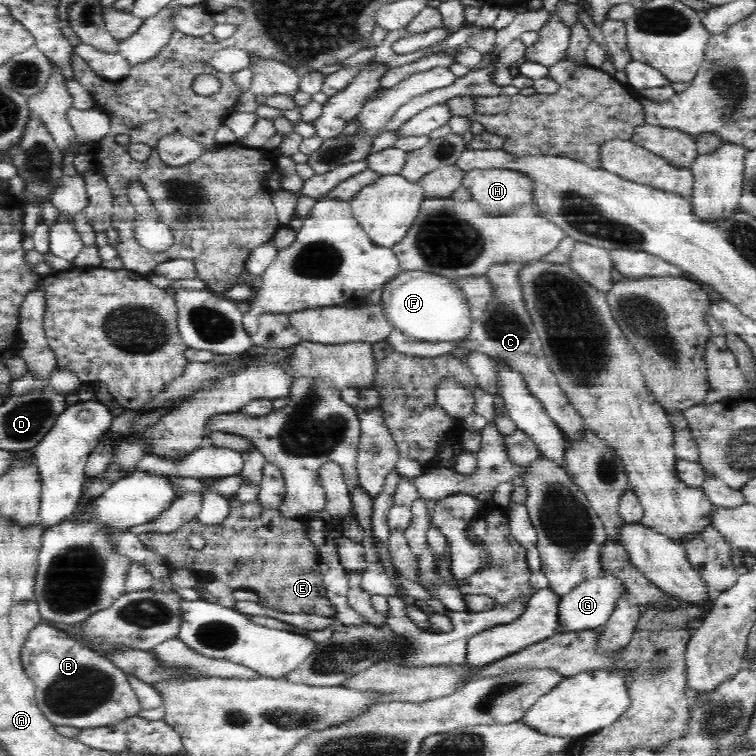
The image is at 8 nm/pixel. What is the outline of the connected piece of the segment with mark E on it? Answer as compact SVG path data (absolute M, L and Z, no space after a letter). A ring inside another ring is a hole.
M237 493L224 497L228 501L228 516L218 524L207 525L199 521L199 514L194 514L188 522L172 531L148 530L138 534L144 549L149 554L160 558L168 570L188 570L197 583L224 582L238 592L251 592L259 599L260 605L282 612L319 614L324 617L338 616L336 604L328 599L328 590L324 587L323 556L318 543L311 538L312 519L306 517L286 517L278 507L264 506L262 502L242 502ZM190 534L200 534L205 540L202 550L192 548L188 542Z

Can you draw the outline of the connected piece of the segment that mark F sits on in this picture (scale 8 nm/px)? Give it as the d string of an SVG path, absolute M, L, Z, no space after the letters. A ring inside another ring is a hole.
M424 271L401 272L395 276L383 286L381 303L396 328L418 340L462 338L472 321L468 317L468 308L458 285L449 278Z

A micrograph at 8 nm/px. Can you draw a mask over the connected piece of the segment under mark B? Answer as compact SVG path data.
M41 623L32 630L21 650L21 657L27 675L36 683L36 701L40 709L50 722L58 726L74 726L79 729L116 726L138 717L144 710L143 700L136 694L129 676L121 668L50 626Z

